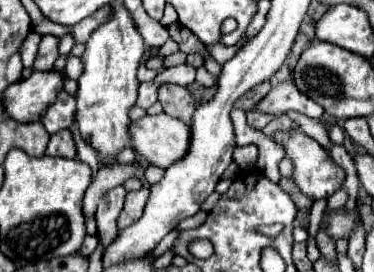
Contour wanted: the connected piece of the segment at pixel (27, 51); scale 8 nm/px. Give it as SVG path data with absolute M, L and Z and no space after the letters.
M31 31L31 33L27 35L27 41L25 41L23 47L21 47L21 59L23 59L25 69L31 69L31 67L33 67L33 61L35 61L35 57L37 57L39 41L41 41L41 35L39 35L37 31Z

